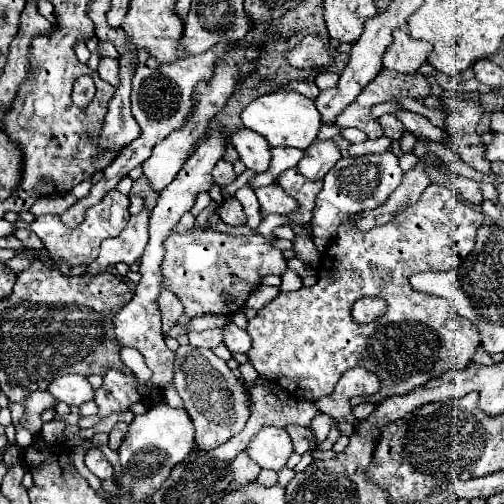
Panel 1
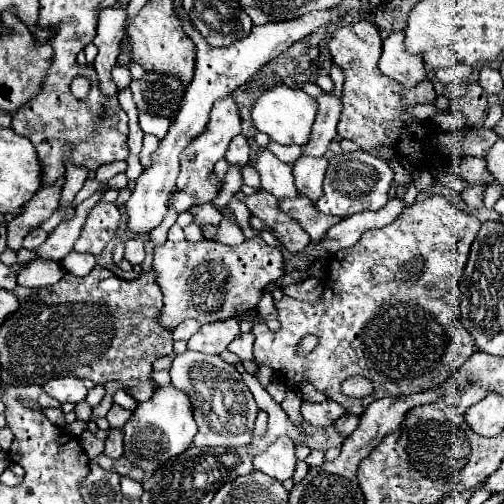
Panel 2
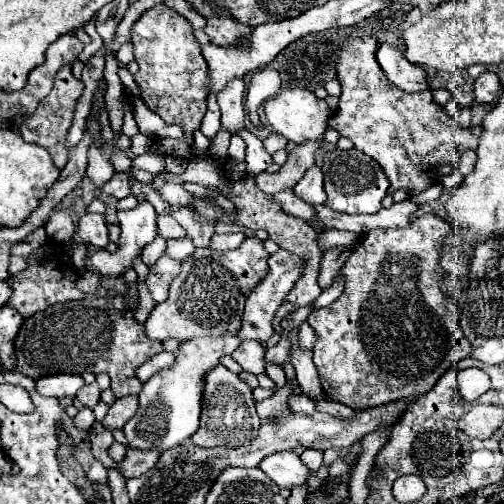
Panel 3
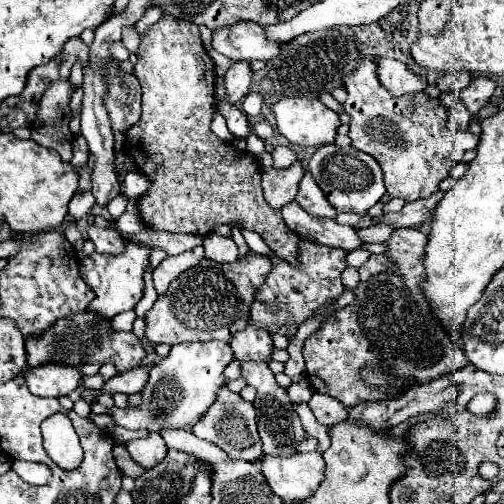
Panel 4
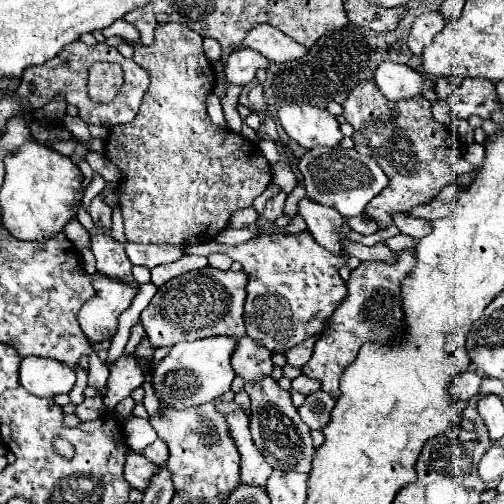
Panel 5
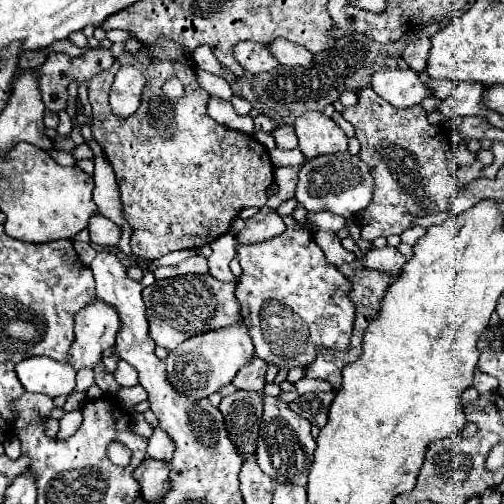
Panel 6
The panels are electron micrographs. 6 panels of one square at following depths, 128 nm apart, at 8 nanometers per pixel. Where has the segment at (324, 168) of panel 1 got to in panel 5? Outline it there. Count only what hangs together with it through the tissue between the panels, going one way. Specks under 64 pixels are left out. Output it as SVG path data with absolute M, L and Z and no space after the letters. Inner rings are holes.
M302 198L298 202L298 214L304 218L308 232L314 236L318 244L322 244L324 248L330 248L330 252L340 252L338 230L340 230L340 224L344 224L346 220L336 210L316 204L310 198Z

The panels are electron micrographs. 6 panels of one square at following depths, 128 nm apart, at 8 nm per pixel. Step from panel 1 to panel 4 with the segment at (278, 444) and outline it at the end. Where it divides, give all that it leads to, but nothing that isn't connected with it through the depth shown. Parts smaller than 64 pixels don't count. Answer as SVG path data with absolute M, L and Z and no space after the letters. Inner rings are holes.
M318 452L292 456L266 456L262 472L282 500L300 502L310 498L324 478L324 458Z

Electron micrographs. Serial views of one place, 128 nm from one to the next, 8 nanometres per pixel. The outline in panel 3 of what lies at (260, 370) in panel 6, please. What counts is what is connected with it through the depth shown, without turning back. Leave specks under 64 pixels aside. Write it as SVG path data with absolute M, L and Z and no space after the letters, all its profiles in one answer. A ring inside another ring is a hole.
M278 250L276 254L270 256L268 260L270 264L270 270L268 274L264 276L264 280L252 290L252 294L248 296L246 300L246 308L244 308L244 314L242 314L242 328L238 332L238 336L242 340L258 340L258 342L266 342L272 334L274 334L274 328L272 328L272 318L278 310L278 306L282 304L284 296L292 290L292 286L298 282L298 278L304 274L304 258L298 256L298 254L292 254L288 250Z

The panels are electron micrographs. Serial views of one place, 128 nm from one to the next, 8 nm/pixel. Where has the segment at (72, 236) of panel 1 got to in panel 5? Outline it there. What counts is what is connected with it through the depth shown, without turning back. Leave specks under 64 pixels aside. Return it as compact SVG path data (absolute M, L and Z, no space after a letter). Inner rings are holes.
M98 232L90 236L90 248L96 256L98 272L104 272L106 276L116 276L118 280L132 280L132 284L136 284L132 278L132 262L124 252L122 242L106 232Z

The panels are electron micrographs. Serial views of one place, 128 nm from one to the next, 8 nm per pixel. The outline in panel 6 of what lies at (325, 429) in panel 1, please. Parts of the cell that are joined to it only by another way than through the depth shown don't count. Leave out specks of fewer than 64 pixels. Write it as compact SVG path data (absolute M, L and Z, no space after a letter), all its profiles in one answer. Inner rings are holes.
M300 378L296 384L296 390L298 390L298 394L308 394L308 392L322 392L322 390L332 390L332 386L328 384L328 382L324 382L324 380L310 380L310 378Z

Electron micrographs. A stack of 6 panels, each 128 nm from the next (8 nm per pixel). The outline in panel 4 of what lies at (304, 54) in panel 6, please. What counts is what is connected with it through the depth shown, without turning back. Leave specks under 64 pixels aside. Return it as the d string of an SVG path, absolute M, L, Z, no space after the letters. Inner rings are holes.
M240 22L230 28L214 30L212 46L220 54L234 60L272 60L280 54L280 44L268 44L260 24Z

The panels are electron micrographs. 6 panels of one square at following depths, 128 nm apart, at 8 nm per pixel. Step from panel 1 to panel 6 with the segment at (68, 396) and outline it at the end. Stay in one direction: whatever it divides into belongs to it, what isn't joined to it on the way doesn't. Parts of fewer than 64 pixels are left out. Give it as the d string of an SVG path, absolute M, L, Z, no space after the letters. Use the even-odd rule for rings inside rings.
M46 356L26 358L18 362L16 376L26 392L46 394L50 398L68 396L76 388L76 372L72 366L56 364Z

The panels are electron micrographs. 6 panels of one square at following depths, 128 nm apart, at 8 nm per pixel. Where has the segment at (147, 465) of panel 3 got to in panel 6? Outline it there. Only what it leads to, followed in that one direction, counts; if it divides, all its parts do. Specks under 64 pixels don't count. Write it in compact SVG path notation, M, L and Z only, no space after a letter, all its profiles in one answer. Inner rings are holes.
M154 428L154 434L148 440L148 456L156 458L156 460L170 462L172 452L174 452L174 444L172 444L170 436L164 434L160 428Z

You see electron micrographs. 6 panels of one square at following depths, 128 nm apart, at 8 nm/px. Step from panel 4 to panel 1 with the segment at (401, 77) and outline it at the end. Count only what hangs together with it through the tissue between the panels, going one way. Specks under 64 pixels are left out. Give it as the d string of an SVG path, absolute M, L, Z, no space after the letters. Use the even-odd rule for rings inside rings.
M398 28L394 32L394 40L388 46L388 52L384 54L384 68L396 70L396 72L416 72L428 58L428 52L432 46L424 40L410 38L410 32L406 28Z

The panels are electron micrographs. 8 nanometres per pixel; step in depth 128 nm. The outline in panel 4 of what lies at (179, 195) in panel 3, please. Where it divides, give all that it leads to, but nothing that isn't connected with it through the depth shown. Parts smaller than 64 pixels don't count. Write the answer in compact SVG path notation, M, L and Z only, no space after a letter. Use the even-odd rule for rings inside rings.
M132 170L124 180L122 192L126 194L128 200L134 200L134 198L140 198L140 194L146 194L150 188L152 188L152 182L148 180L148 176L138 170Z

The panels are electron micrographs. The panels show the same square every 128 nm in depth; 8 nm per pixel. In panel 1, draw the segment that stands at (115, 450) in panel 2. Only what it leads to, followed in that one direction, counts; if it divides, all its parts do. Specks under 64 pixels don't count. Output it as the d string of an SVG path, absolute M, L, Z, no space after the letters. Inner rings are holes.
M118 422L118 424L112 428L112 432L110 432L110 444L108 444L112 450L118 450L124 434L128 432L128 426L130 426L130 424L126 424L126 422Z

